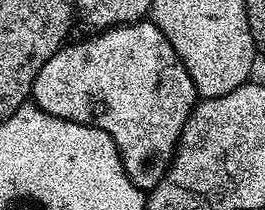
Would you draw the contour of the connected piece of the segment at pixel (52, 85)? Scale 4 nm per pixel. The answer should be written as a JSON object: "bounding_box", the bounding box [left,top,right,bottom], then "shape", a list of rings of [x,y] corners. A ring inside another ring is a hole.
{"bounding_box":[32,20,199,192],"shape":[[[149,20],[129,22],[126,26],[111,26],[93,36],[95,38],[86,38],[83,42],[71,41],[40,68],[32,91],[33,105],[57,118],[108,132],[132,184],[144,192],[152,191],[166,173],[184,124],[199,101],[198,89],[192,84],[192,76],[188,76],[188,68],[184,68],[180,56],[176,56],[172,44],[168,44],[156,23]]]}

